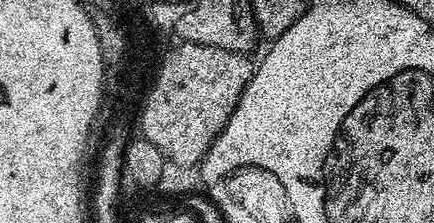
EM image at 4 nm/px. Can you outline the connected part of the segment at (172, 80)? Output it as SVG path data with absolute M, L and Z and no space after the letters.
M191 43L183 55L167 58L158 87L147 103L147 135L168 155L194 168L202 163L213 141L225 129L229 117L241 101L241 93L251 79L253 63L242 51L217 49Z

